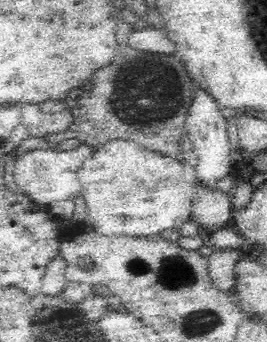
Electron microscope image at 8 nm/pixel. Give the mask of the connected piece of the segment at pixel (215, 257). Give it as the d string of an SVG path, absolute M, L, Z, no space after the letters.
M214 249L213 254L209 256L210 266L208 266L212 283L218 289L234 295L234 290L238 286L238 271L236 271L238 262L249 256L250 254L238 249Z

